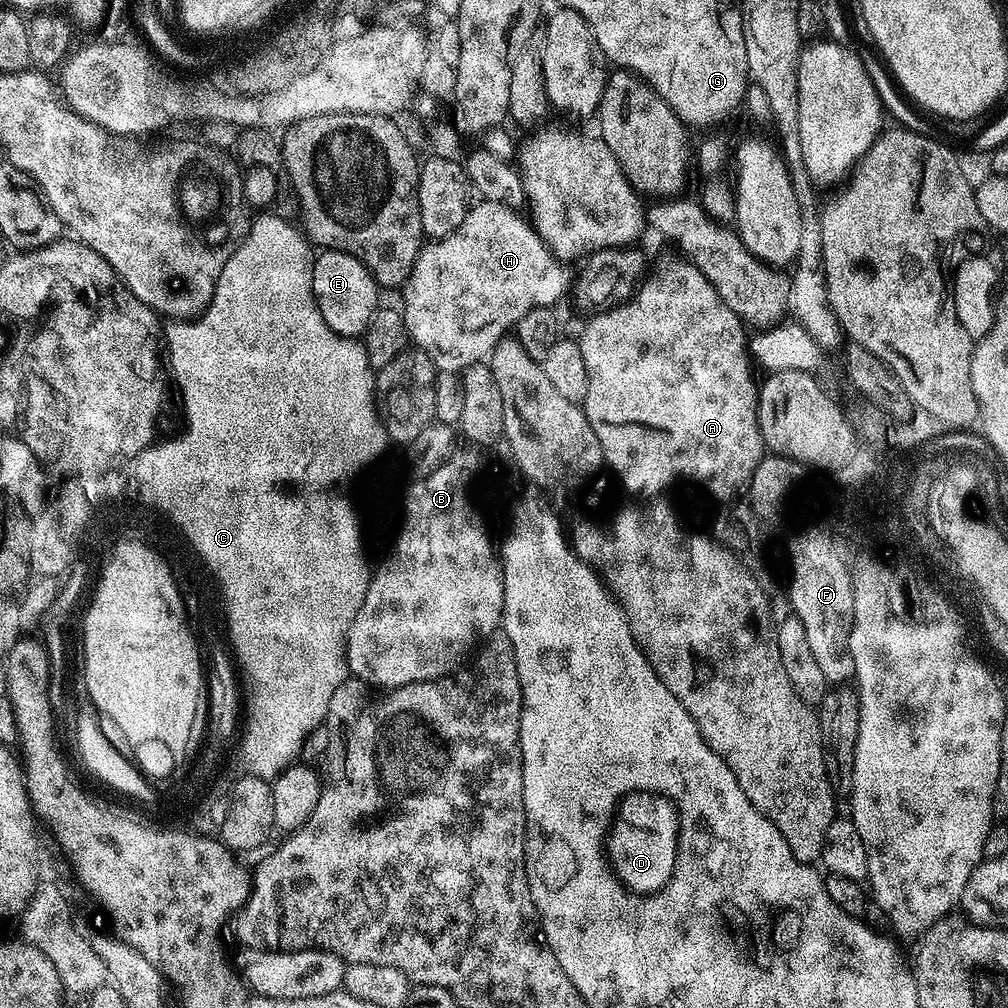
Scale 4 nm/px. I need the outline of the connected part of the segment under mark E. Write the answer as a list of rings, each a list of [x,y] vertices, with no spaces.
[[[331,250],[321,251],[312,261],[312,293],[322,318],[326,318],[326,326],[353,338],[363,337],[382,295],[375,276],[366,265],[350,254]]]

